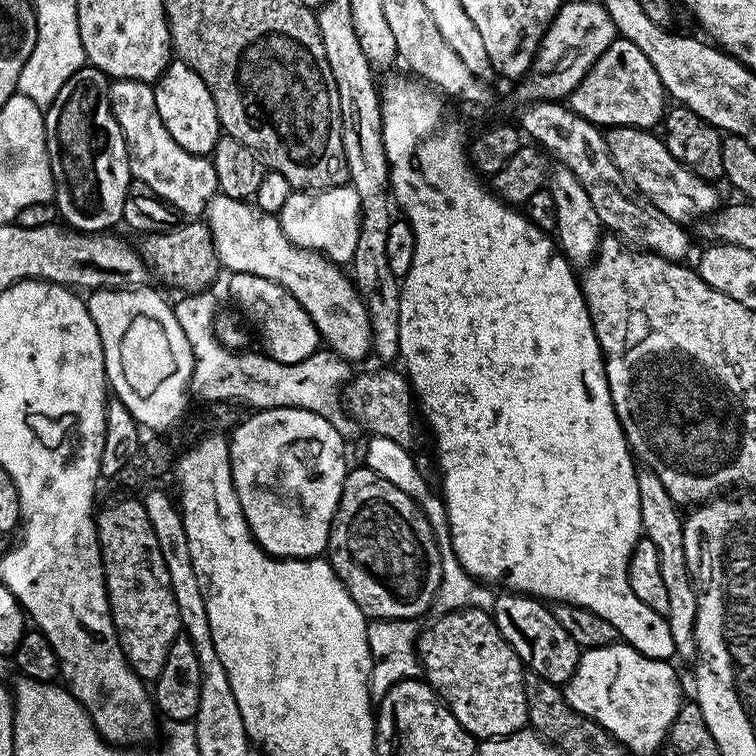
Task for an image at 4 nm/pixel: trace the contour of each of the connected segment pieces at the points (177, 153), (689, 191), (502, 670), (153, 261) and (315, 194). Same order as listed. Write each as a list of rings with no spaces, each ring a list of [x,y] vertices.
[[[113,79],[108,98],[128,147],[133,177],[146,182],[146,186],[172,205],[181,217],[203,217],[208,201],[218,192],[214,166],[208,156],[195,156],[193,152],[182,150],[182,146],[170,138],[170,130],[166,130],[158,114],[155,87],[143,80]]]
[[[609,127],[606,139],[612,160],[616,163],[617,170],[624,175],[625,181],[629,185],[632,183],[637,188],[635,191],[643,199],[658,206],[662,214],[681,222],[696,219],[699,221],[701,218],[711,217],[721,207],[720,196],[716,193],[715,186],[708,184],[712,182],[686,165],[680,164],[678,159],[670,154],[663,139],[655,131],[643,128]]]
[[[461,608],[458,612],[437,615],[437,620],[418,636],[418,659],[423,679],[444,705],[458,718],[461,726],[474,738],[494,740],[498,736],[508,736],[519,732],[528,724],[526,710],[526,690],[524,689],[525,667],[518,654],[502,638],[498,626],[492,620],[491,611],[482,608]]]
[[[180,222],[175,228],[169,228],[168,231],[159,234],[148,234],[143,237],[144,240],[138,244],[138,251],[144,263],[150,266],[150,272],[153,277],[157,276],[164,284],[173,284],[184,294],[205,291],[208,284],[216,276],[216,271],[221,271],[222,265],[220,259],[216,256],[212,235],[204,222]]]
[[[340,185],[319,190],[294,190],[277,213],[283,233],[304,249],[314,249],[339,265],[351,263],[359,236],[360,196],[351,186]]]

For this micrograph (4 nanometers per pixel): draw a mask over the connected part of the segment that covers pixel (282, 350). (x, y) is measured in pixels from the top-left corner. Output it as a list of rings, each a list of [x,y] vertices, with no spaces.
[[[231,273],[227,277],[228,292],[236,299],[239,309],[249,325],[260,327],[264,339],[263,351],[280,363],[298,363],[310,358],[321,347],[320,332],[310,314],[287,292],[281,284],[270,282],[258,274]]]

